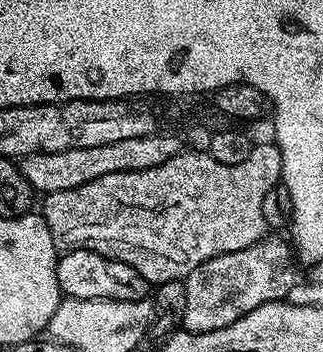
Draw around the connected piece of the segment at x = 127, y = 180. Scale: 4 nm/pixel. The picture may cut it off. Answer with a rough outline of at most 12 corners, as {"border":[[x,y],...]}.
{"border":[[183,149],[46,195],[59,248],[151,285],[259,243],[282,158]]}

